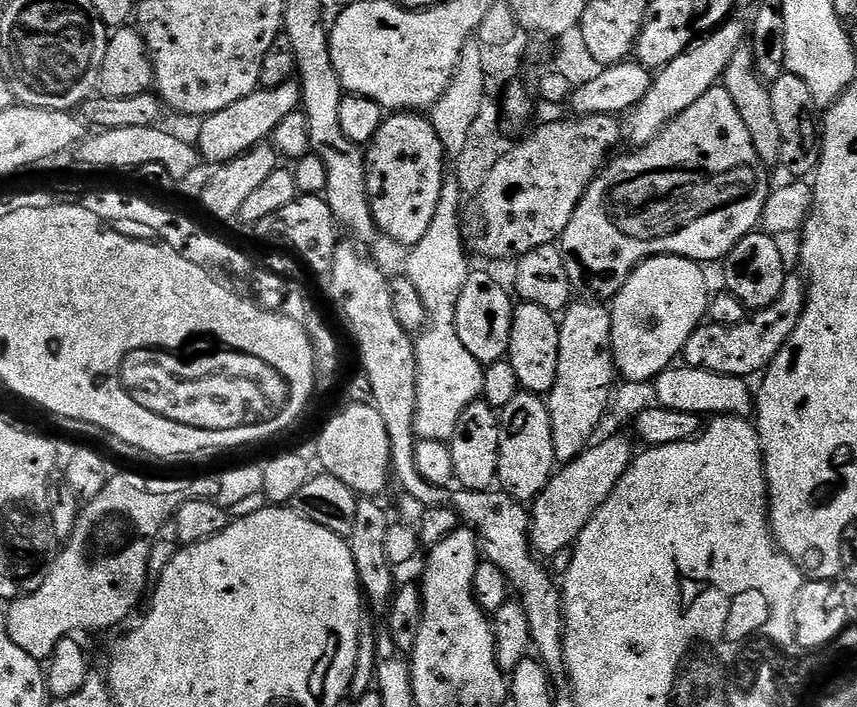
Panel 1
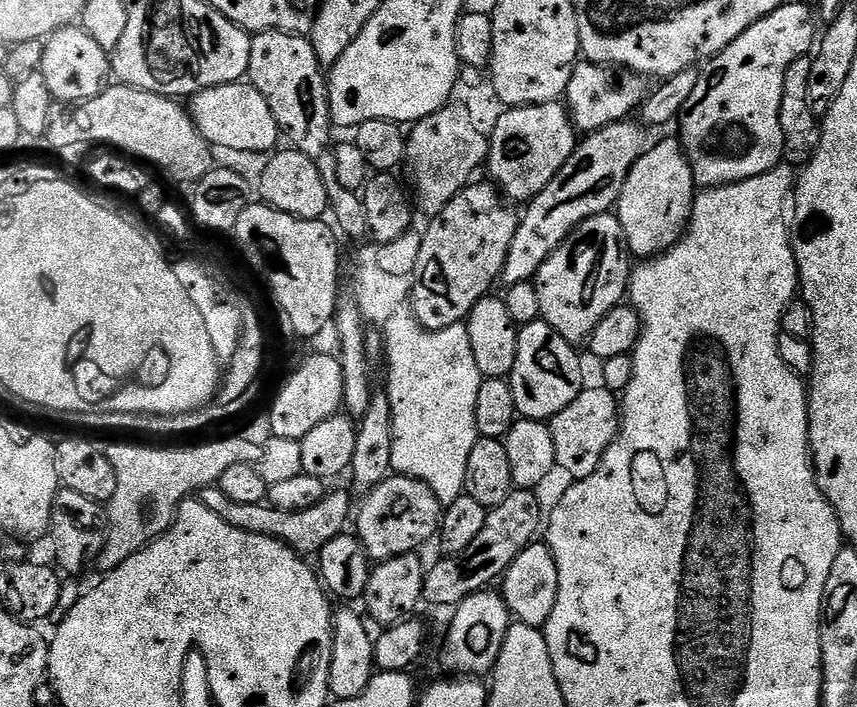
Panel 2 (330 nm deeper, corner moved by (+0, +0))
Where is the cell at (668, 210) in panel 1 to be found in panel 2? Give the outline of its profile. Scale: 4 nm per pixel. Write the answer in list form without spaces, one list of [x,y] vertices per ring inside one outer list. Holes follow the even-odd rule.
[[[785,2],[778,10],[766,14],[766,18],[751,24],[742,35],[734,38],[734,42],[730,42],[730,46],[726,46],[726,50],[703,65],[698,86],[694,86],[694,94],[690,94],[678,117],[678,139],[692,176],[701,189],[736,184],[739,180],[749,180],[781,167],[784,160],[784,139],[780,125],[782,86],[786,82],[786,70],[790,70],[794,62],[805,59],[817,43],[817,17],[814,12],[813,16],[806,5]]]

